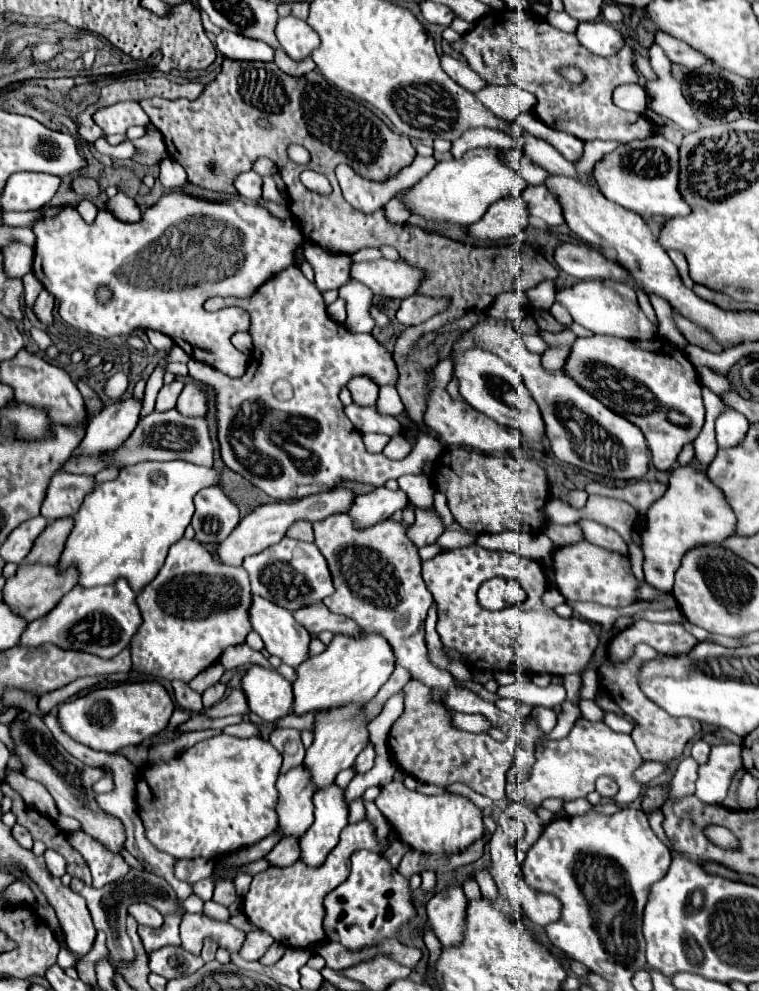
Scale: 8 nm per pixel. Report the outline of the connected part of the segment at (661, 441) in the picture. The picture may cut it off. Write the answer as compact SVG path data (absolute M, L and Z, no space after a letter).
M577 338L565 370L607 408L641 428L647 438L651 462L659 470L669 470L683 446L693 442L705 424L701 382L693 364L681 350L661 338Z

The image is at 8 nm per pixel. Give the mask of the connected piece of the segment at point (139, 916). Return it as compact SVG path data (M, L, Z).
M131 904L129 906L129 912L131 916L139 922L139 924L145 924L145 926L153 926L153 928L159 928L163 924L163 916L149 904Z

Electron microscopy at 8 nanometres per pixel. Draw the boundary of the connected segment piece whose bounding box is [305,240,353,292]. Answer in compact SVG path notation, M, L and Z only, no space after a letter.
M311 240L305 242L305 260L315 270L315 284L321 292L337 290L349 280L349 264L353 262L349 256L331 256L319 244Z

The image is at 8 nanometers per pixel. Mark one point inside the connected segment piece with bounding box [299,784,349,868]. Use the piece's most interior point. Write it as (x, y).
(331, 813)

